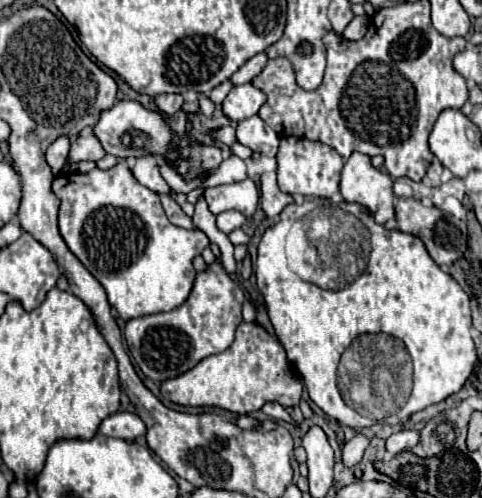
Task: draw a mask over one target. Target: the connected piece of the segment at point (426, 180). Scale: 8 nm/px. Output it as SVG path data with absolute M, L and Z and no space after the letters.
M434 158L427 170L426 175L420 182L422 182L422 184L426 184L426 186L438 188L438 186L442 186L442 184L450 182L452 178L456 178L456 176L454 176L448 168L444 168L444 166L440 164L440 160Z

